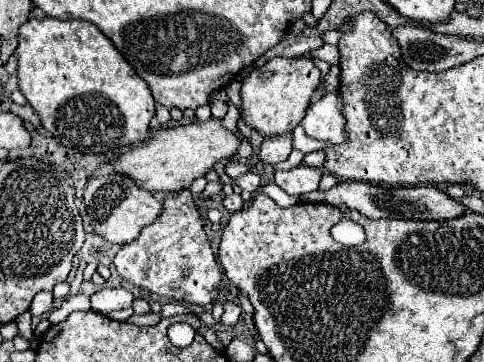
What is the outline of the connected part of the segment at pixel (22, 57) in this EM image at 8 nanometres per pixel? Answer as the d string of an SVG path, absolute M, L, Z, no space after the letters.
M29 19L19 29L19 67L17 79L19 89L27 97L29 105L41 117L43 127L59 139L65 147L77 149L81 153L111 153L121 147L131 147L143 143L149 133L149 123L155 117L155 101L151 97L149 85L137 77L137 73L127 65L125 57L111 45L93 23L81 19Z

